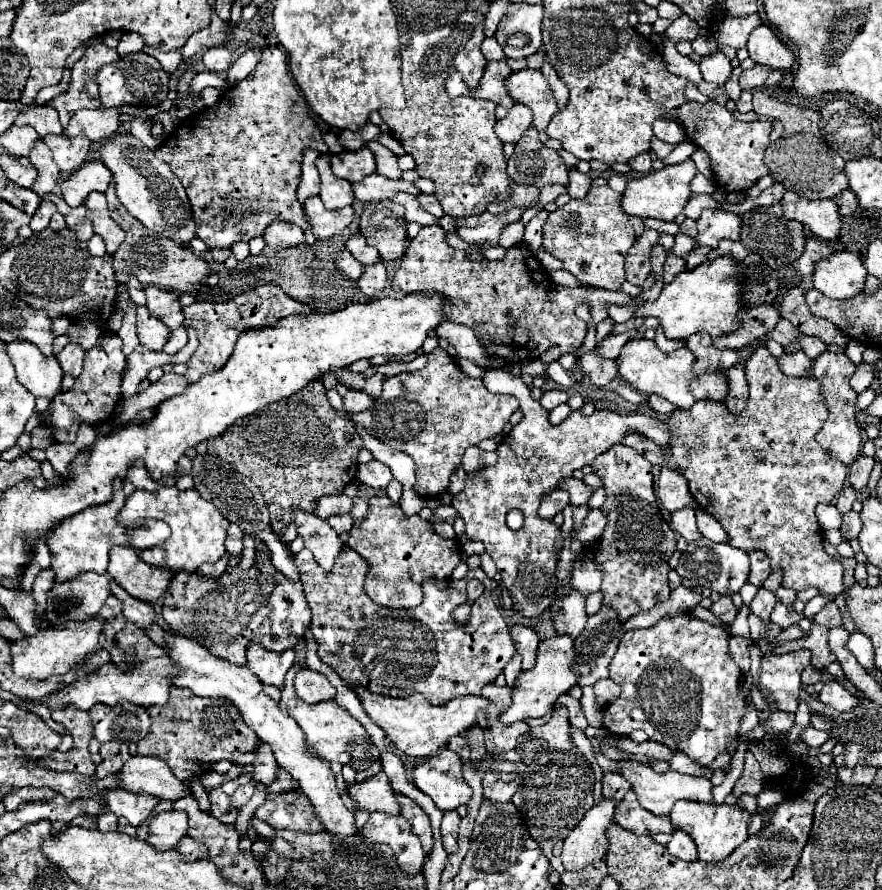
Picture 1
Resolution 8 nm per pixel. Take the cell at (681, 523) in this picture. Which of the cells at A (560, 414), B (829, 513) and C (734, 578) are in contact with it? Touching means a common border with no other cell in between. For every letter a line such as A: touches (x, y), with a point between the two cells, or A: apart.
A: apart
B: apart
C: touches (694, 540)

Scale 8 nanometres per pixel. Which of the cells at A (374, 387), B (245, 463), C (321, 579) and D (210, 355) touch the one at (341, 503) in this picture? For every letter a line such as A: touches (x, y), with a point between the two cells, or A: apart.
A: apart
B: touches (329, 495)
C: apart
D: apart

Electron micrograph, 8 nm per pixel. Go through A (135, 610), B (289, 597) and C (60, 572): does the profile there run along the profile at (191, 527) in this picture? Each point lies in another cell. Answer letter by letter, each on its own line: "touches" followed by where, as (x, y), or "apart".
A: apart
B: touches (185, 571)
C: touches (144, 521)

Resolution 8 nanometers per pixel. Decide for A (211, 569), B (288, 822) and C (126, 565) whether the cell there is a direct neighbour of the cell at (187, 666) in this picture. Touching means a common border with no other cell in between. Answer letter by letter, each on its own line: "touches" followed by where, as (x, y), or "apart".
A: apart
B: touches (313, 809)
C: apart

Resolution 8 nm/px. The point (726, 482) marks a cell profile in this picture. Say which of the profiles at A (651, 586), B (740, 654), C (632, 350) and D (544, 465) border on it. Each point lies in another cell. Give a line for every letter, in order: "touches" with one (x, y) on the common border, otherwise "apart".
A: touches (638, 452)
B: apart
C: touches (700, 400)
D: touches (653, 440)

